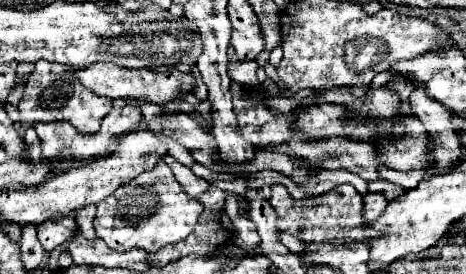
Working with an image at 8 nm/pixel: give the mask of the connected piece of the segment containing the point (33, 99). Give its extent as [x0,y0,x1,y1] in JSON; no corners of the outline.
[19,59,111,133]

